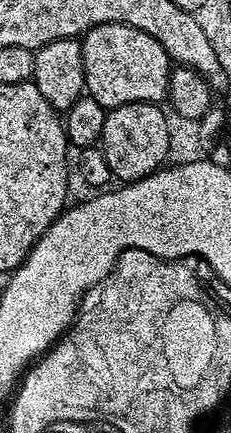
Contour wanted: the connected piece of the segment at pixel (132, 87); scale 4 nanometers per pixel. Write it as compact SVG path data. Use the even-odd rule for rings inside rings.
M105 22L82 35L85 93L106 111L133 102L161 103L166 98L172 63L168 52L160 48L148 32L125 26L122 22Z

